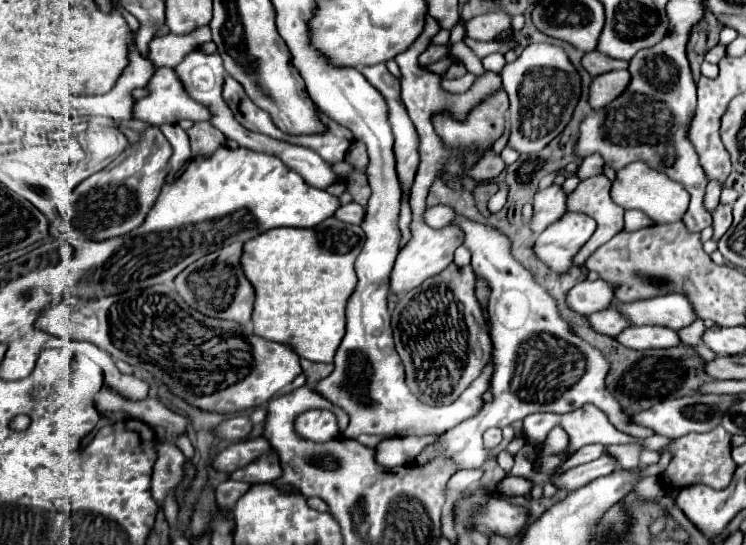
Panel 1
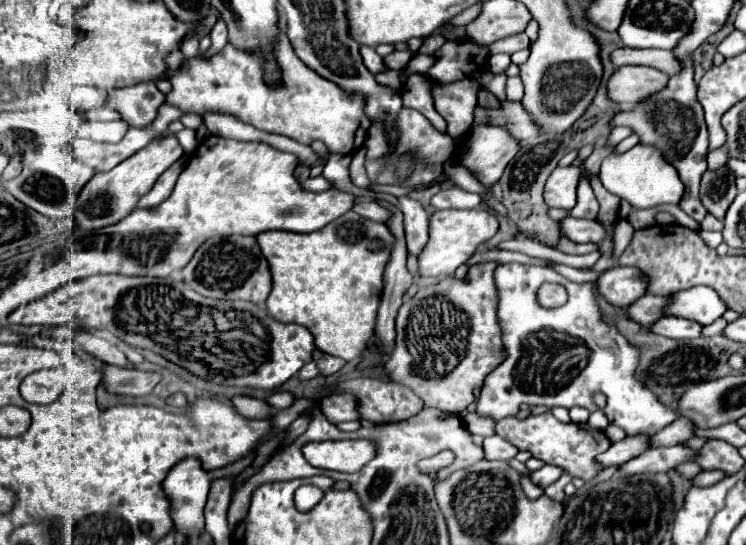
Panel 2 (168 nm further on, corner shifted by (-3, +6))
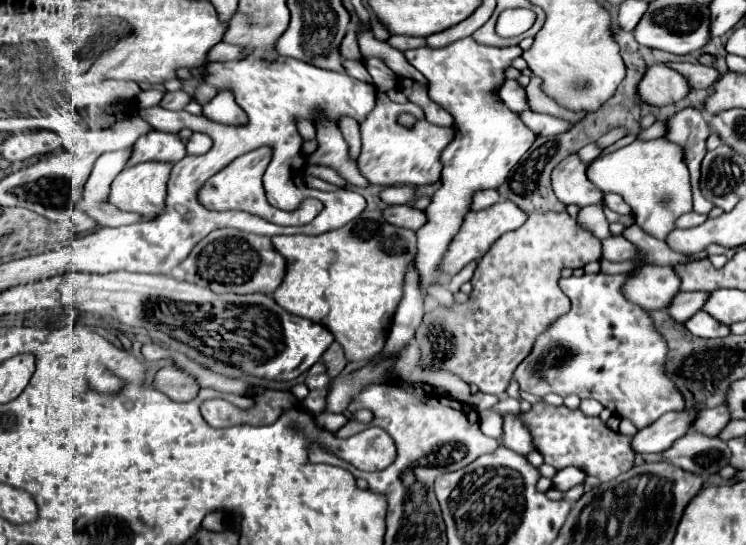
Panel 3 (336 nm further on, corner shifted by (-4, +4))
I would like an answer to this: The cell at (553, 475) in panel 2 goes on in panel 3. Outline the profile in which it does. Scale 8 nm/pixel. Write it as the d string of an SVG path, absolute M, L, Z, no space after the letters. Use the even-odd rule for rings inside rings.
M564 468L564 470L560 470L560 472L552 478L552 482L554 482L554 488L566 492L566 490L582 484L584 478L586 478L584 470L580 470L580 468Z

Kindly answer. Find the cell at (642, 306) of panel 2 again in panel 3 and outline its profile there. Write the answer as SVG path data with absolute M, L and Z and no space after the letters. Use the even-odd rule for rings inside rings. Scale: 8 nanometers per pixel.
M680 292L668 306L668 314L678 322L686 322L688 318L692 318L692 314L702 310L708 298L710 292Z

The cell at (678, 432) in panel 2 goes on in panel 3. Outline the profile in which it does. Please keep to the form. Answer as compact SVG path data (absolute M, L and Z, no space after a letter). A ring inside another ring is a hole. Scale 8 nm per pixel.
M726 406L706 408L700 412L696 422L692 424L692 430L704 432L708 436L718 436L724 427L730 422L730 415Z

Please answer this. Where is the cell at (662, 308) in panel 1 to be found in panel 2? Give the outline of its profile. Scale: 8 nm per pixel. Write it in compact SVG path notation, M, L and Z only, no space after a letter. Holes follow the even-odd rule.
M695 286L671 294L671 312L667 312L667 316L687 316L687 320L707 326L715 322L725 310L727 308L723 300L713 288Z

